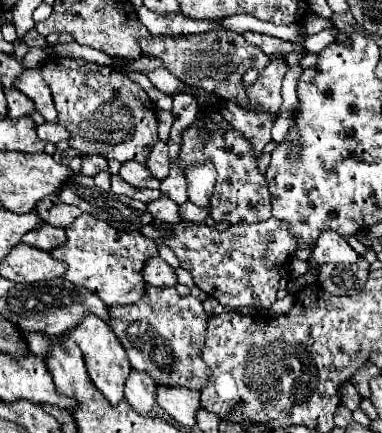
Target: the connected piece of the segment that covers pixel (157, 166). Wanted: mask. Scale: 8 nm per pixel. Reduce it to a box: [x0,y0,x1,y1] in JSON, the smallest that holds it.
[146,140,170,180]

